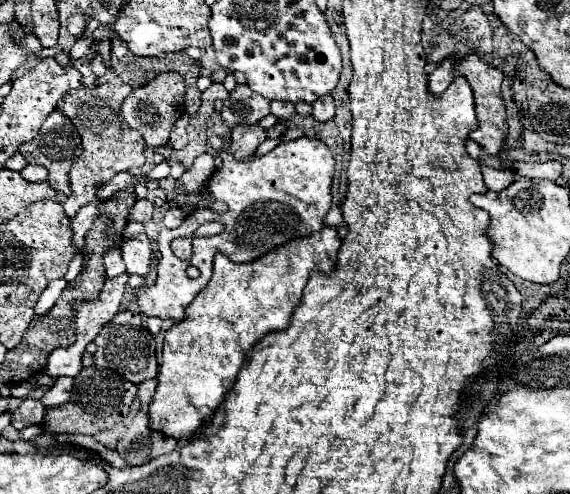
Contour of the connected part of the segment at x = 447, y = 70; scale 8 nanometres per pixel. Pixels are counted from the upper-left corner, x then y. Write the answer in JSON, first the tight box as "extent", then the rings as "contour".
{"extent":[428,56,508,154],"contour":[[[466,56],[466,58],[449,57],[441,61],[437,68],[430,74],[432,80],[428,80],[428,88],[432,94],[440,96],[450,85],[456,76],[464,76],[472,90],[474,90],[474,100],[476,100],[476,116],[478,116],[478,130],[476,130],[476,142],[488,152],[488,154],[498,154],[504,144],[506,144],[506,136],[508,136],[508,124],[506,124],[506,106],[502,100],[502,92],[500,92],[500,84],[504,74],[498,68],[486,66],[478,56]]]}

